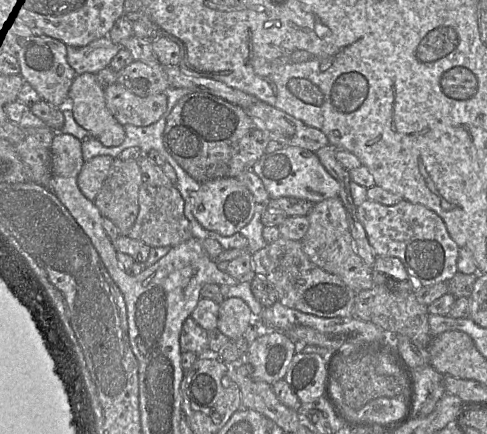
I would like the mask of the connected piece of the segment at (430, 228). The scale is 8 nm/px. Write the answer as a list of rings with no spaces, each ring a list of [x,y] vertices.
[[[366,199],[357,207],[357,217],[376,255],[400,259],[417,286],[449,282],[458,272],[460,247],[451,238],[442,218],[425,206],[407,200],[386,206]]]

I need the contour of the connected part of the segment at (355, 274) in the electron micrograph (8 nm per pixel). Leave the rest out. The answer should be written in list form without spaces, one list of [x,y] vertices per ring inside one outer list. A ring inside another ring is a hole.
[[[339,197],[325,199],[314,205],[307,215],[309,229],[301,240],[304,253],[321,269],[338,276],[355,292],[373,288],[372,270],[358,255],[350,233],[346,209]]]

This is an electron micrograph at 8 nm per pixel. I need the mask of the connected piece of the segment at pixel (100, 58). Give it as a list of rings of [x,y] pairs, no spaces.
[[[105,36],[86,46],[68,46],[67,59],[77,75],[83,73],[97,74],[110,65],[112,59],[122,48],[124,47],[114,43],[109,36]]]

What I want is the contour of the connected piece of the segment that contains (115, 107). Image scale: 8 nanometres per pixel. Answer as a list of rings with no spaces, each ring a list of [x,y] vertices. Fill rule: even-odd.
[[[119,83],[104,89],[108,110],[125,125],[149,126],[157,122],[167,109],[167,94],[139,97]]]

